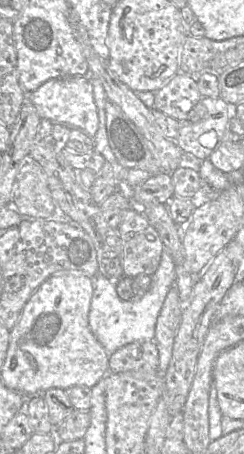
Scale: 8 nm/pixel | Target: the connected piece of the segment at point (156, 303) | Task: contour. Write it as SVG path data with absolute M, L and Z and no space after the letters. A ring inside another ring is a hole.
M164 249L162 253L159 266L151 276L149 289L137 301L121 300L115 289L116 282L111 282L99 273L92 279L93 295L88 314L88 324L94 336L108 354L133 342L154 341L158 315L167 294L175 286L174 261L168 250Z

